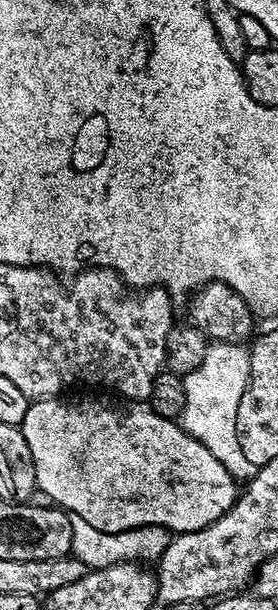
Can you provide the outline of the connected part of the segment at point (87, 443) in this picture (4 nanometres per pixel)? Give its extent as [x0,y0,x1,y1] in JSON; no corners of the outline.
[20,396,240,535]

